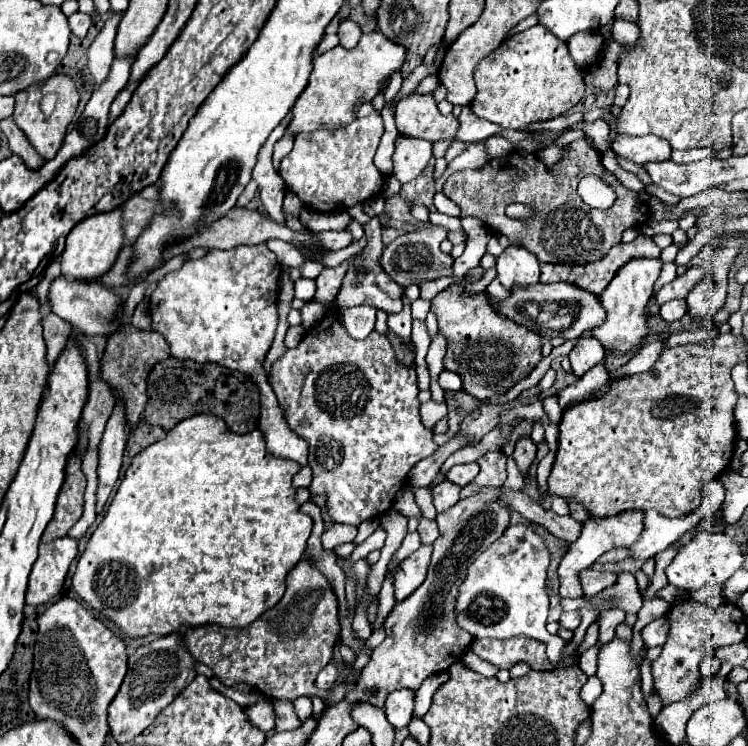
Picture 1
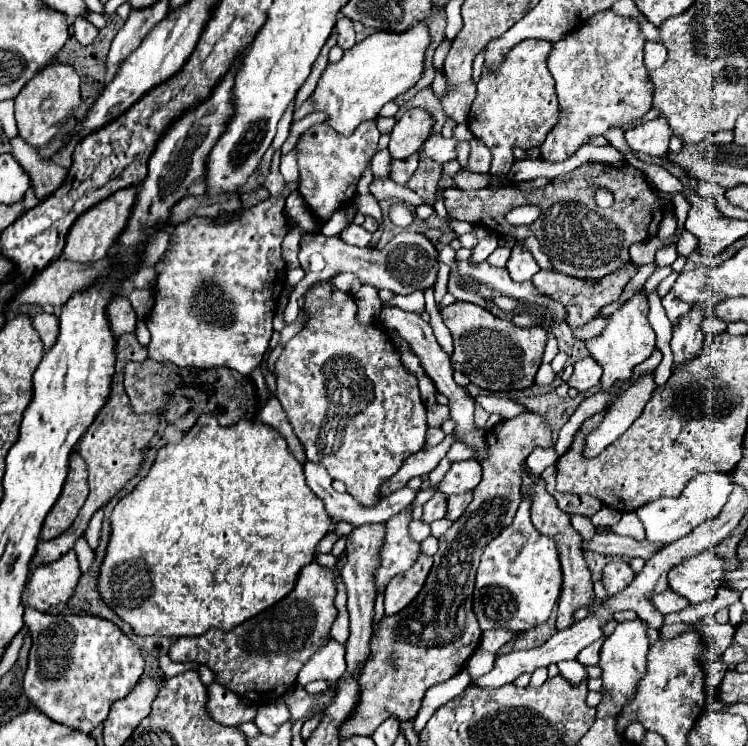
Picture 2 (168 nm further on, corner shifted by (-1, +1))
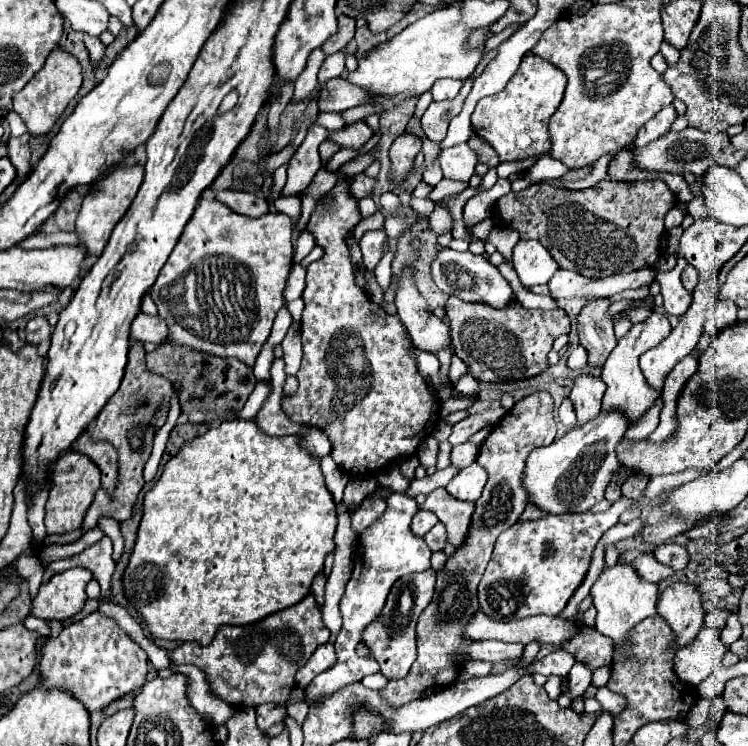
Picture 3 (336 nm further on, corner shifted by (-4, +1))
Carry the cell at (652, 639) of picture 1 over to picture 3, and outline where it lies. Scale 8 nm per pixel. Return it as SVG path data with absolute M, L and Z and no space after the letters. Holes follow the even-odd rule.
M701 628L691 644L681 648L675 655L675 672L687 684L701 684L713 670L719 668L727 646L721 642L719 632Z

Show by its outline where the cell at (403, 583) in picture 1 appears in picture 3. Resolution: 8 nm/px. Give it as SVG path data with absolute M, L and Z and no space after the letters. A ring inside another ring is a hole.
M433 568L425 572L415 572L397 580L397 584L393 584L387 596L387 604L381 616L373 624L369 624L369 628L365 628L365 636L361 636L361 640L371 648L375 660L381 666L381 674L387 680L401 680L409 672L411 664L415 662L415 656L417 656L415 624L419 614L425 610L425 606L433 598L433 584L435 584Z

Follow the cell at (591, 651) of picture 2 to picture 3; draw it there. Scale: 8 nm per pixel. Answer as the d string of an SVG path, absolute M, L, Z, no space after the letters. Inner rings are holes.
M575 662L575 666L571 668L569 672L569 692L567 694L561 694L557 700L563 708L567 708L571 704L571 700L575 696L583 696L585 688L591 684L591 670L587 664L581 664L581 662Z

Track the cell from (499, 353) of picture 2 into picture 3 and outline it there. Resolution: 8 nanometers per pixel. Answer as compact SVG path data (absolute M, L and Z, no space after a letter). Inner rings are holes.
M451 296L445 304L445 316L451 328L453 352L479 382L513 384L545 372L553 340L571 330L571 322L561 308L527 310L519 302L513 302L507 310L495 310L489 304L469 304Z

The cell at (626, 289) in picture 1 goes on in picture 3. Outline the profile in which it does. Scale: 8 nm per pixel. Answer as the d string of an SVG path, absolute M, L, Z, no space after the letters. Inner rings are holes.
M653 312L645 322L633 324L631 330L617 342L615 350L609 354L609 358L603 364L601 378L607 384L607 390L603 396L603 410L609 410L609 408L623 410L629 416L629 422L635 424L641 418L641 414L653 406L653 402L659 398L659 392L653 392L647 386L645 376L641 374L641 368L639 368L639 356L643 352L647 352L649 348L655 348L657 344L661 344L661 340L665 340L669 336L669 332L671 332L671 326L669 326L669 320L665 318L665 314Z

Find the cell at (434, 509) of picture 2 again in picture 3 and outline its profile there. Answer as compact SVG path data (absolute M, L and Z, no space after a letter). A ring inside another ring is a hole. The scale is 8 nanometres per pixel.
M419 510L413 518L411 528L413 528L413 532L417 532L417 536L425 536L437 522L439 522L437 514L433 514L431 510Z

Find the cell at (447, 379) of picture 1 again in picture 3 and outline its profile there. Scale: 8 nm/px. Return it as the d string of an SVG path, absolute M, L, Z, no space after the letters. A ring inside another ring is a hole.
M465 374L459 378L459 382L455 382L455 390L461 394L475 394L479 392L479 382L473 376Z

